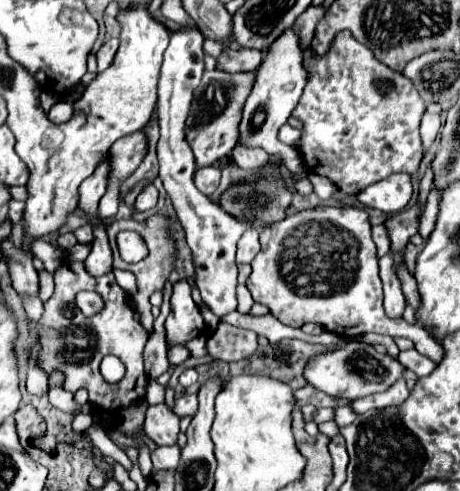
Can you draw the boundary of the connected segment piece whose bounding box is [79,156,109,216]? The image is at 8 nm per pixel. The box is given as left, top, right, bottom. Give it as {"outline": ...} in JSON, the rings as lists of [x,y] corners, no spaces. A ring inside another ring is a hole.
{"outline":[[[105,156],[105,160],[101,160],[101,164],[97,166],[97,172],[93,172],[93,176],[89,176],[81,184],[81,188],[79,188],[81,210],[97,216],[97,204],[99,204],[101,196],[105,194],[107,182],[109,182],[109,156]]]}

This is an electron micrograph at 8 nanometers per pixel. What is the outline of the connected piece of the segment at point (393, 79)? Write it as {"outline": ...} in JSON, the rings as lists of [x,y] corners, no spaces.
{"outline":[[[339,32],[333,38],[329,52],[323,56],[307,52],[305,70],[307,70],[307,84],[297,108],[293,110],[293,116],[303,122],[297,150],[303,158],[307,172],[329,178],[341,192],[355,198],[369,184],[375,184],[385,176],[397,172],[413,176],[419,170],[419,164],[423,160],[419,122],[427,106],[409,78],[381,64],[369,48],[353,40],[351,32]]]}

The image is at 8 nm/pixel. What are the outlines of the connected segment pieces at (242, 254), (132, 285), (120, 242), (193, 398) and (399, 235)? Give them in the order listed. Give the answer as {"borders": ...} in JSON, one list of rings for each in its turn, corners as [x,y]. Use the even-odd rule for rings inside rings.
{"borders":[[[[247,230],[237,242],[237,264],[249,264],[259,252],[259,232]]],[[[113,270],[115,278],[117,278],[117,284],[129,294],[129,296],[135,296],[137,294],[137,280],[131,272],[125,272],[125,270]]],[[[121,232],[117,236],[117,246],[125,262],[139,262],[147,256],[147,246],[137,232]]],[[[191,392],[191,394],[185,394],[181,398],[175,400],[175,408],[173,412],[183,418],[183,416],[193,416],[197,412],[197,394]]],[[[413,206],[405,212],[399,212],[399,214],[393,214],[389,216],[383,224],[387,228],[387,234],[389,234],[389,240],[391,240],[391,252],[403,252],[405,244],[409,242],[409,238],[413,234],[417,234],[417,228],[419,228],[419,208]]]]}

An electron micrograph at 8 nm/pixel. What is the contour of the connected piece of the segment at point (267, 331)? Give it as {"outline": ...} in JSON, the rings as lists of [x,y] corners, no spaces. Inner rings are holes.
{"outline":[[[253,304],[251,314],[241,314],[241,312],[231,312],[225,318],[221,318],[227,324],[233,326],[241,326],[241,328],[249,328],[253,332],[257,332],[259,336],[265,336],[269,342],[279,342],[283,338],[301,338],[305,342],[309,342],[311,336],[303,334],[299,328],[291,328],[281,324],[273,314],[269,314],[269,308],[263,304]],[[255,314],[255,316],[251,316]],[[267,314],[267,316],[261,316]]]}

